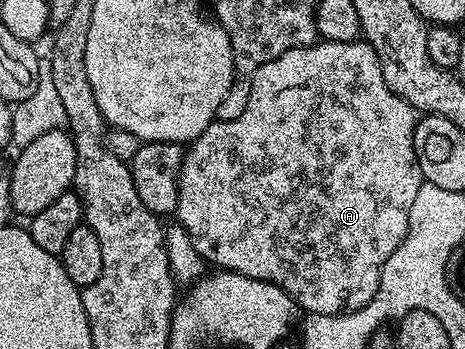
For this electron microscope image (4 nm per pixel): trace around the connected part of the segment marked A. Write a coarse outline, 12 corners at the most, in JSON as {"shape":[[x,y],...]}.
{"shape":[[364,39],[284,51],[189,142],[203,261],[373,302],[423,182]]}

